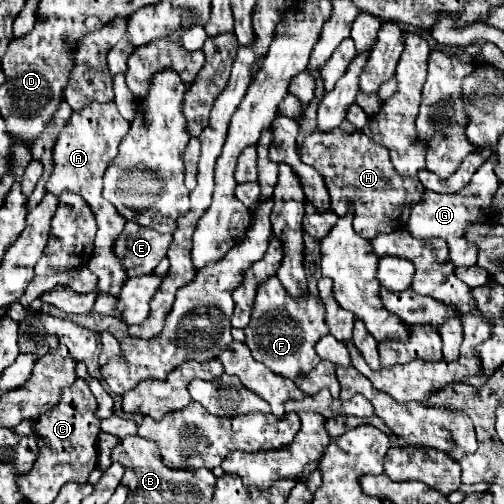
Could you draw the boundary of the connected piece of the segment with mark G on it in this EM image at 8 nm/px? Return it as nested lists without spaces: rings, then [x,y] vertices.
[[[491,154],[491,158],[477,170],[473,180],[455,194],[439,194],[439,192],[425,190],[421,202],[417,202],[411,208],[411,216],[407,222],[409,234],[419,240],[441,238],[447,242],[449,256],[455,266],[473,266],[477,262],[477,248],[467,244],[467,240],[463,240],[463,232],[465,232],[465,224],[477,222],[477,220],[483,222],[489,214],[493,194],[497,192],[497,186],[499,186],[499,178],[495,176],[495,170],[493,170],[495,164],[497,164],[497,156]]]

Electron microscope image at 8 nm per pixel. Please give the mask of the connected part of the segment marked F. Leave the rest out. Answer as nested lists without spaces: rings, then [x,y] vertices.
[[[277,276],[261,284],[253,306],[253,320],[249,322],[249,328],[245,328],[245,344],[257,362],[263,362],[285,378],[297,380],[321,362],[315,344],[325,334],[329,334],[329,326],[325,322],[325,306],[321,300],[313,296],[309,296],[309,300],[289,300]]]

